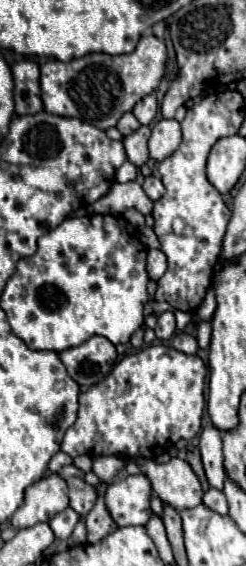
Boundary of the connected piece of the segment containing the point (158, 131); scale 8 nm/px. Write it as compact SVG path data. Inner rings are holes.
M160 119L152 127L152 135L148 141L148 151L154 161L164 161L170 157L182 141L180 133L180 123L176 119Z

